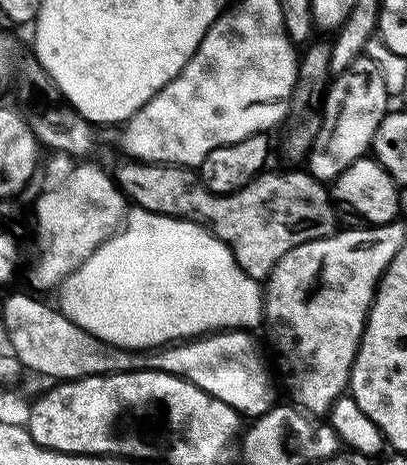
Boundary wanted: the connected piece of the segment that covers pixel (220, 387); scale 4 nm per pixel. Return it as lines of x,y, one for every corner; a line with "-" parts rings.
241,329
226,331
230,341
206,341
200,336
197,340
171,343
156,349
121,349
118,352
118,365
122,365
122,373
136,369
156,369
176,373
187,379
195,377
201,390
232,406
243,418
253,419
264,415
276,403
276,397
270,373
258,353
258,345
250,338
253,336
249,332

